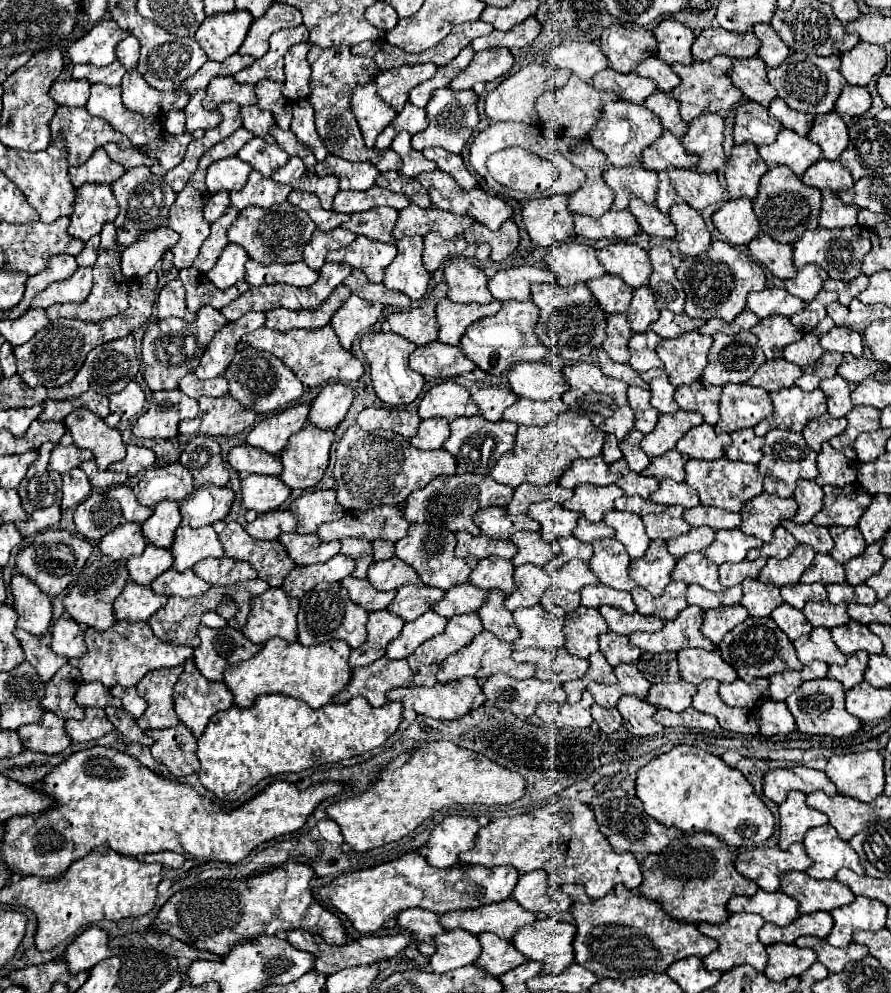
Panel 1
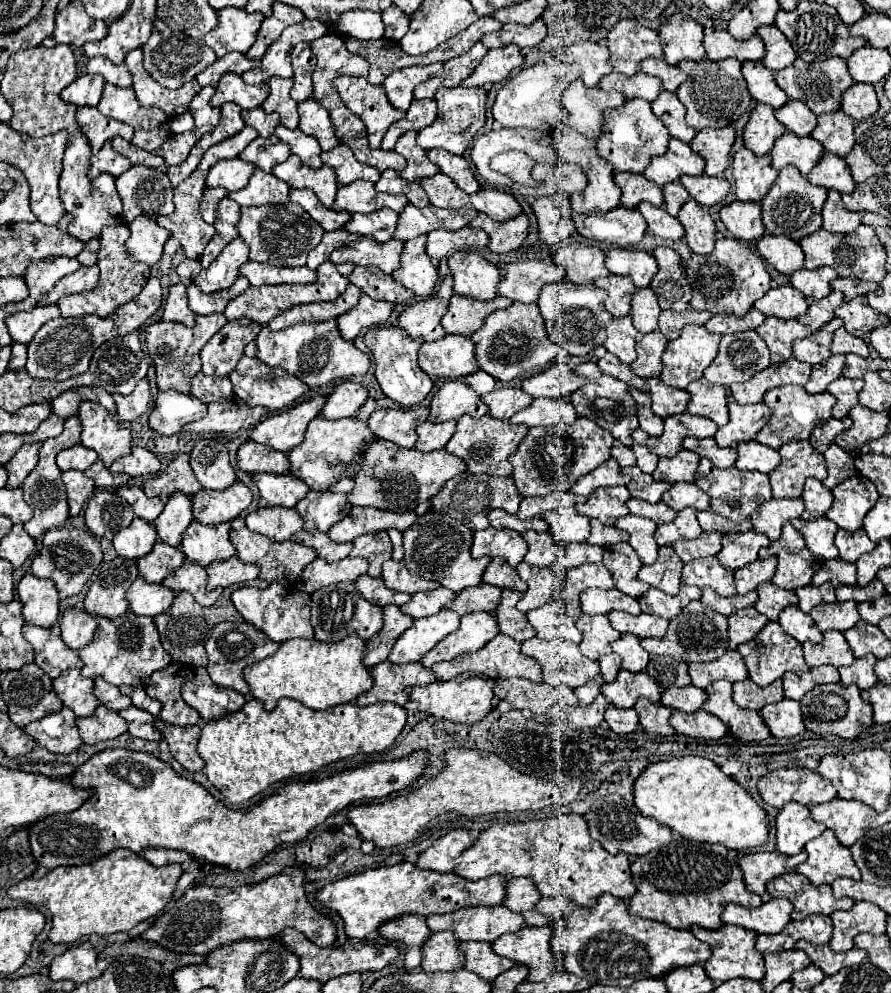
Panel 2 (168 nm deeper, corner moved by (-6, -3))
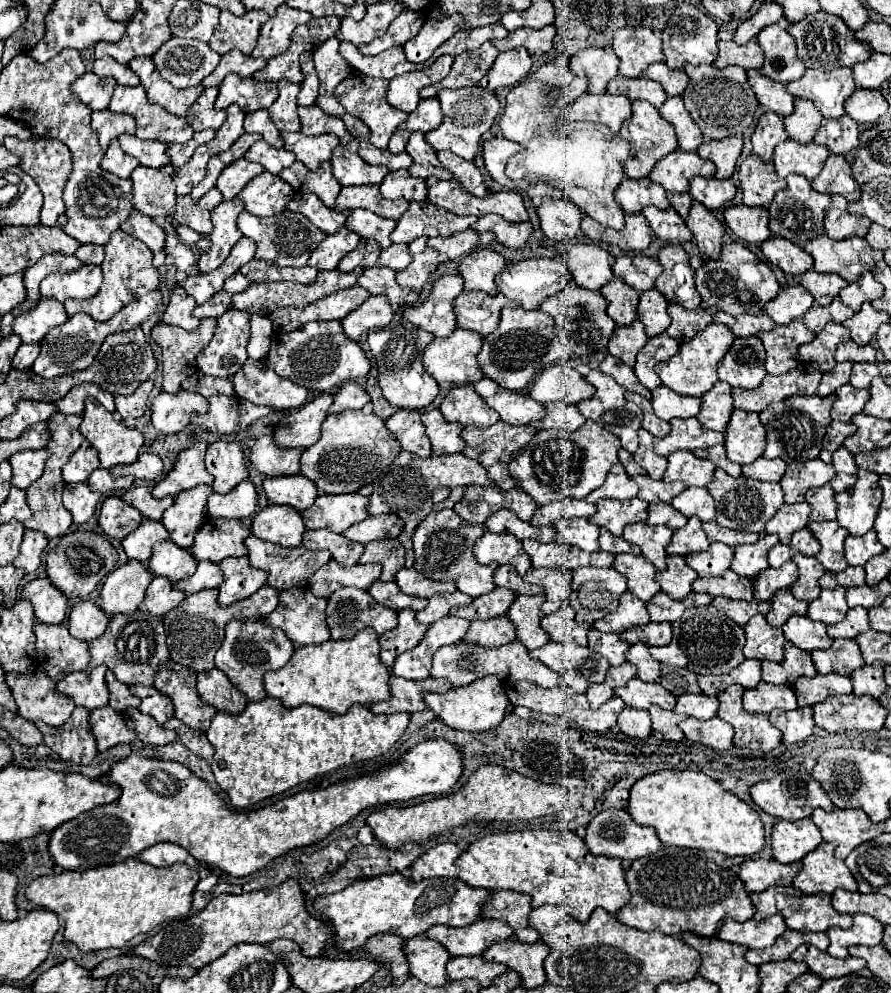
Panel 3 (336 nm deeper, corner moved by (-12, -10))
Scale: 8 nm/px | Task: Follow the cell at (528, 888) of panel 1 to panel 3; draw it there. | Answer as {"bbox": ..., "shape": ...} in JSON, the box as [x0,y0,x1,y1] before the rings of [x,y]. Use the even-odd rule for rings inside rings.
{"bbox":[482,891,540,943],"shape":[[[496,891],[486,901],[486,905],[482,909],[482,917],[504,919],[510,927],[514,927],[516,939],[520,939],[524,943],[538,943],[540,933],[528,921],[530,911],[532,911],[532,905],[530,905],[530,897],[526,893]]]}

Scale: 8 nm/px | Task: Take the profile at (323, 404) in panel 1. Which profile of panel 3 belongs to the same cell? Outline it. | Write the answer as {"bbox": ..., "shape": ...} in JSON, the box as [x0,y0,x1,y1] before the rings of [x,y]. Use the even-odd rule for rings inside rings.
{"bbox":[330,381,370,415],"shape":[[[350,381],[350,383],[344,383],[340,387],[340,391],[336,393],[334,405],[330,407],[330,413],[332,415],[338,415],[338,413],[344,413],[344,411],[362,409],[368,403],[370,403],[370,395],[366,393],[366,389],[360,387],[358,383]]]}

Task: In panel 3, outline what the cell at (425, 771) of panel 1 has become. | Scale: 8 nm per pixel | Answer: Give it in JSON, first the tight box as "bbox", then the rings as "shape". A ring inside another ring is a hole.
{"bbox":[366,765,566,849],"shape":[[[480,765],[458,793],[440,795],[432,801],[424,801],[418,807],[384,807],[368,815],[366,825],[372,829],[374,837],[386,849],[400,849],[406,843],[422,843],[428,837],[442,833],[446,829],[468,825],[468,823],[492,823],[492,821],[516,821],[516,819],[536,819],[542,815],[552,815],[564,809],[566,789],[560,785],[546,785],[528,779],[516,771],[508,771],[500,765]]]}

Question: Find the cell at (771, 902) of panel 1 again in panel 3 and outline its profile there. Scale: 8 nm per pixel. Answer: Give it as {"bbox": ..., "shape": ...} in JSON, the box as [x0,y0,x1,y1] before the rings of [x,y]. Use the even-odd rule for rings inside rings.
{"bbox":[718,915,786,949],"shape":[[[772,915],[766,919],[748,919],[744,923],[734,921],[734,919],[726,919],[718,937],[730,943],[738,943],[744,945],[748,949],[764,949],[770,947],[772,943],[776,943],[776,939],[786,931],[786,923],[784,917]]]}

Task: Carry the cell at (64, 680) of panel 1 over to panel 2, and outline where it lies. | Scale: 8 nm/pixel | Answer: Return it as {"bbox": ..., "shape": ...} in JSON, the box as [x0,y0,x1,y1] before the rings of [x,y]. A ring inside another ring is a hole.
{"bbox":[52,668,100,716],"shape":[[[78,668],[64,670],[56,680],[52,680],[52,686],[58,698],[62,700],[62,704],[70,708],[76,716],[88,716],[100,704],[92,692],[94,680],[82,678]]]}

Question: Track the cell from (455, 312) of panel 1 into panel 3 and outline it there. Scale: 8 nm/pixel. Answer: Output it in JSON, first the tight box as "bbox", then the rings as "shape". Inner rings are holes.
{"bbox":[454,291,514,337],"shape":[[[462,291],[454,301],[454,313],[460,329],[470,329],[482,337],[496,331],[500,311],[504,307],[514,307],[510,299],[502,293],[488,295],[480,291]]]}

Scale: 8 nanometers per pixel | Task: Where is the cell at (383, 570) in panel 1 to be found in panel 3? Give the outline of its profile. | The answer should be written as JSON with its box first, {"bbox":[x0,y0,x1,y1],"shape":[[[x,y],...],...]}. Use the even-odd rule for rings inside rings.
{"bbox":[396,569,456,599],"shape":[[[400,569],[396,573],[396,585],[402,593],[408,593],[412,597],[422,597],[422,599],[430,599],[432,595],[440,595],[440,593],[452,593],[456,591],[454,583],[440,583],[440,581],[432,581],[422,577],[416,569]]]}

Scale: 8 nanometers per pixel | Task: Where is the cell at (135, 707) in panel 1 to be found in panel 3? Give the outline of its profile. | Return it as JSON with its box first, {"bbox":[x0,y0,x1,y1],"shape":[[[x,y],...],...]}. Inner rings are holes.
{"bbox":[130,687,172,725],"shape":[[[130,687],[130,691],[140,697],[140,711],[152,715],[160,725],[164,725],[172,715],[172,701],[168,697],[164,697],[160,691],[156,691],[154,687]]]}

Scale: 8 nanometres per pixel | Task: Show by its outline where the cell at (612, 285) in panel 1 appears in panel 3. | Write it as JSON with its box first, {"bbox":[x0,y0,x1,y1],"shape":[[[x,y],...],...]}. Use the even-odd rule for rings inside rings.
{"bbox":[600,277,640,325],"shape":[[[614,277],[608,285],[600,289],[600,293],[608,299],[608,315],[616,321],[616,325],[628,325],[636,319],[640,295],[626,281]]]}

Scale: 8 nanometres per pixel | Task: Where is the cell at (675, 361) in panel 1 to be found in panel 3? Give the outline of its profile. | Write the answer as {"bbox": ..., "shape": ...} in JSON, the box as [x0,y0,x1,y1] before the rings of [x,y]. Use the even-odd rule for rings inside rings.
{"bbox":[656,323,734,397],"shape":[[[712,323],[704,331],[696,333],[694,339],[690,339],[684,345],[680,345],[680,349],[678,349],[678,353],[674,357],[670,357],[668,361],[662,361],[660,365],[656,365],[656,373],[662,379],[662,383],[666,387],[670,387],[672,391],[676,391],[680,395],[700,397],[700,395],[704,395],[718,381],[716,365],[728,353],[732,341],[734,341],[734,333],[728,331],[726,325]]]}

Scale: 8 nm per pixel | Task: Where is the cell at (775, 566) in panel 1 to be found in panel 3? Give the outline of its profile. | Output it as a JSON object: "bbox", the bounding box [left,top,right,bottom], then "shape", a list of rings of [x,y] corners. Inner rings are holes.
{"bbox":[790,555,826,601],"shape":[[[794,555],[792,561],[798,565],[798,579],[790,587],[792,595],[796,599],[812,601],[820,595],[820,585],[818,579],[826,573],[826,569],[820,565],[816,557],[804,557],[804,555]]]}

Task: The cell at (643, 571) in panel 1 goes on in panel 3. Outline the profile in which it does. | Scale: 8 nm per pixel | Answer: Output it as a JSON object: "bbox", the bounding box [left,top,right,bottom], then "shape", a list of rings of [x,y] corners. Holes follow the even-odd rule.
{"bbox":[656,555,698,601],"shape":[[[668,555],[666,563],[666,571],[658,571],[656,581],[668,597],[682,601],[692,591],[690,585],[698,577],[698,573],[686,565],[682,555]]]}

